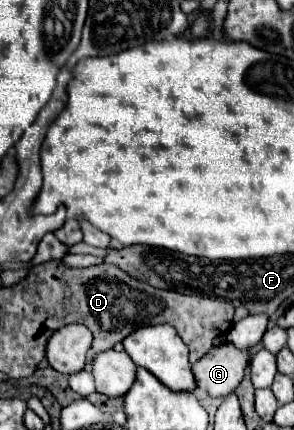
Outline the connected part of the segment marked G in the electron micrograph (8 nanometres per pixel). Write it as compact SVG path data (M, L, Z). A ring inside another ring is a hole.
M233 343L211 347L211 351L193 365L197 385L211 397L231 395L251 361L251 349L237 349Z

